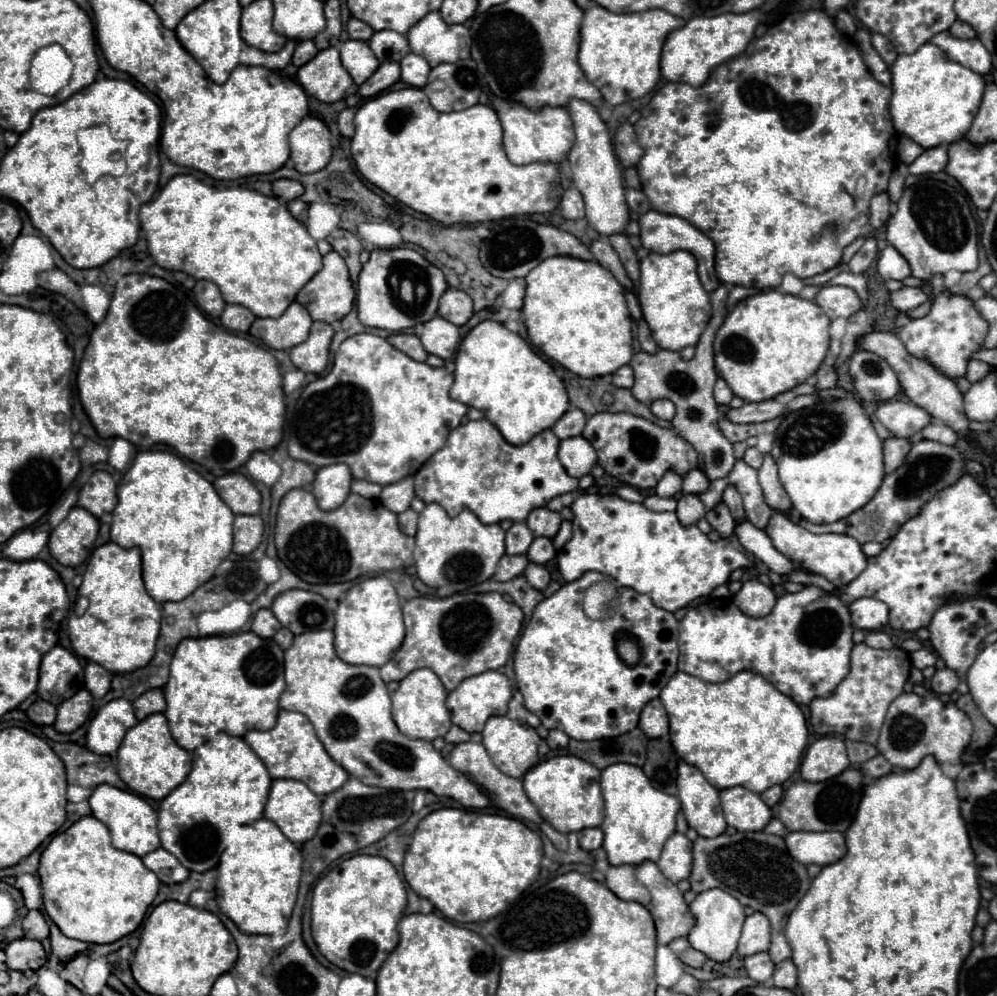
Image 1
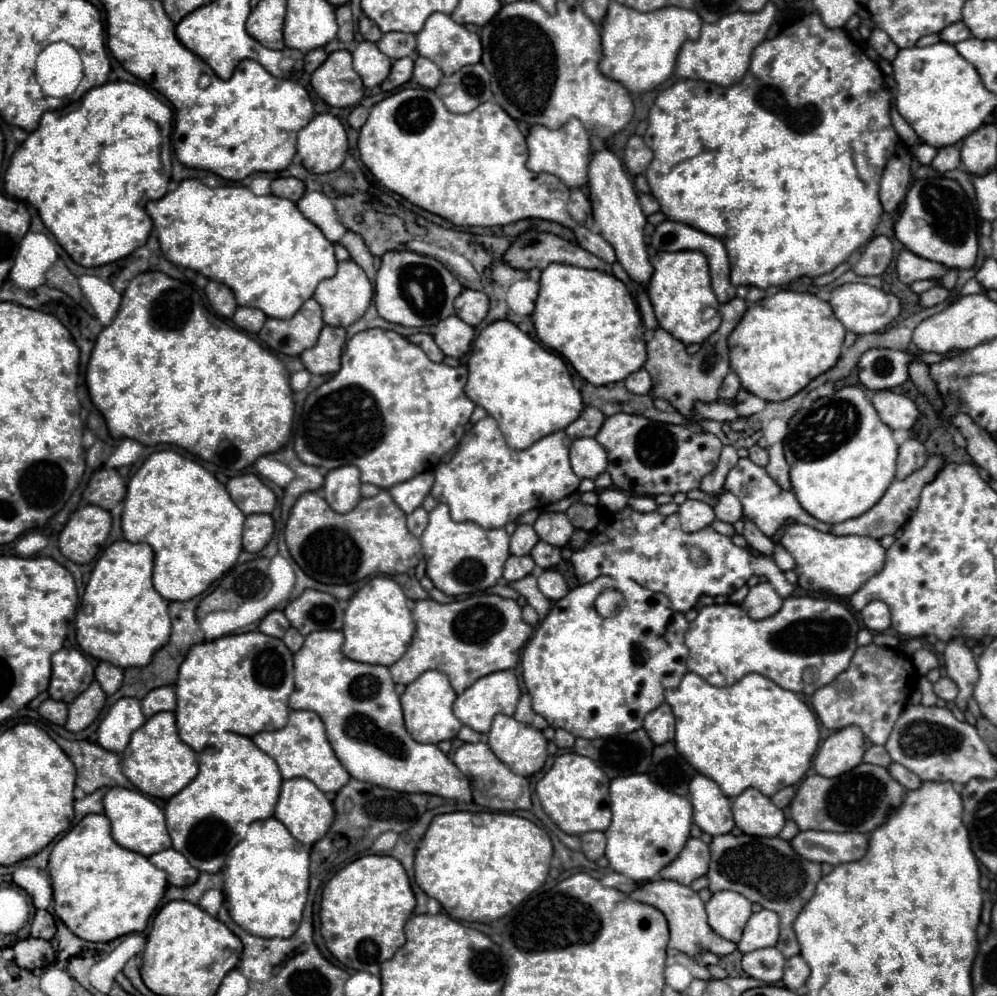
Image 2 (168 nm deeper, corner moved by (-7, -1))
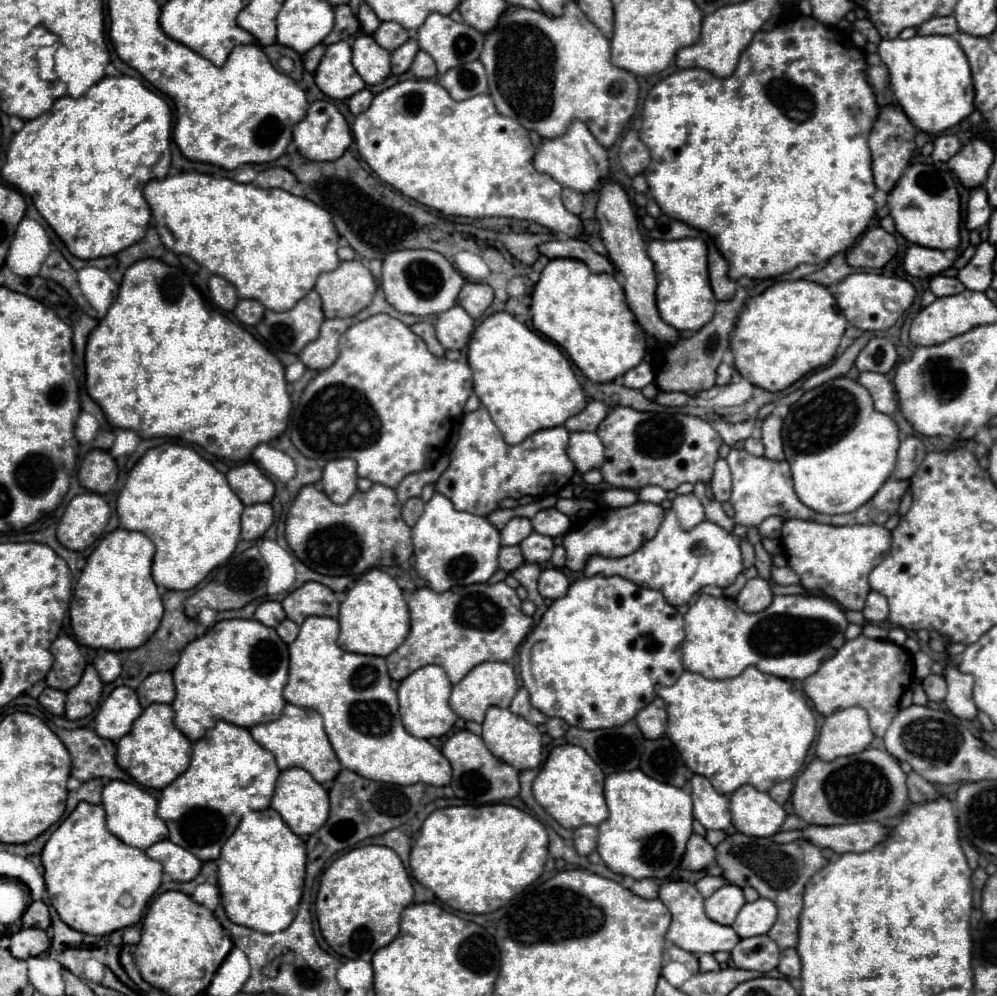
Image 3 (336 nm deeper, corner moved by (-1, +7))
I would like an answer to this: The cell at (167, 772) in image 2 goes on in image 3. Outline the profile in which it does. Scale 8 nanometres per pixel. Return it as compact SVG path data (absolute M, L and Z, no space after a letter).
M150 704L144 708L130 730L130 738L132 740L126 740L126 736L122 736L118 740L116 762L144 788L162 790L190 766L192 742L174 726L174 710L170 704Z

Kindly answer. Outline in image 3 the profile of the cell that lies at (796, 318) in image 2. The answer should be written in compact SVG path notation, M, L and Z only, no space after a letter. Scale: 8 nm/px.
M810 280L778 282L746 302L746 306L736 322L736 330L734 330L734 336L730 342L730 348L734 354L734 366L754 386L760 386L768 392L780 392L780 390L792 386L802 376L806 376L808 372L812 372L820 366L826 366L834 358L846 326L848 326L846 316L838 310L836 298L832 296L830 288L810 282Z

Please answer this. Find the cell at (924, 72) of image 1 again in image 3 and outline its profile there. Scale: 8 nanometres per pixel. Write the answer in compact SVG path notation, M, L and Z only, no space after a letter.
M918 34L908 40L902 40L902 38L882 40L878 44L878 54L890 70L890 84L898 104L904 108L906 116L918 130L928 134L940 134L956 126L958 122L962 122L974 110L974 84L970 76L970 66L962 48L952 36L920 36Z

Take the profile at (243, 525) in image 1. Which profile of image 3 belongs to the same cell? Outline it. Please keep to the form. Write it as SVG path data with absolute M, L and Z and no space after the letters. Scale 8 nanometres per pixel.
M252 504L242 514L242 538L258 540L274 522L274 510L270 504Z

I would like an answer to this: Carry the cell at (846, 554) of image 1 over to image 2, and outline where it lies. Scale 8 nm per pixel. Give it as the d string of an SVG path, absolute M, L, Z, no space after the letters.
M790 524L778 540L796 560L798 586L810 592L830 592L834 596L852 596L870 576L882 570L886 550L868 536L834 536L804 524Z

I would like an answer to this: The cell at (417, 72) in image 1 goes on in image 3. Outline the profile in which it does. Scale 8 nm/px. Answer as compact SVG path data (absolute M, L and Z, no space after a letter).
M420 50L414 58L414 64L410 68L414 72L416 78L434 78L436 76L436 64L430 58L430 54L426 54L424 50Z

